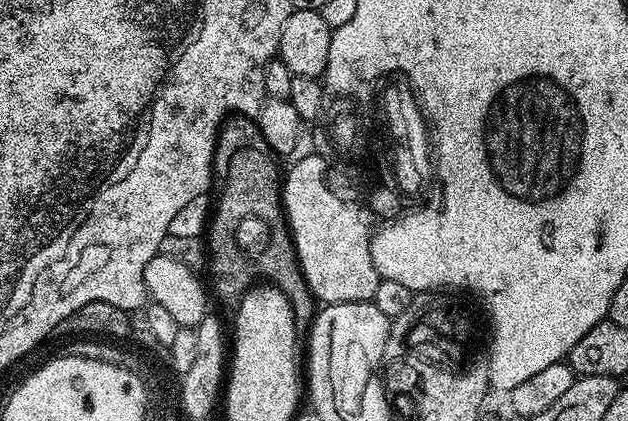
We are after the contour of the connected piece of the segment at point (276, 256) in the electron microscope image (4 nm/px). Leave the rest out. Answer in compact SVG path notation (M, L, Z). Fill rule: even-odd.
M256 151L240 154L232 166L231 175L235 182L231 186L222 186L220 203L215 203L214 213L210 218L210 225L206 231L207 257L212 268L212 286L216 294L224 302L239 303L247 290L254 285L252 274L268 274L267 281L276 286L286 295L288 303L296 317L297 335L304 336L311 331L313 321L318 313L317 299L312 297L312 289L304 278L300 269L300 260L296 257L296 244L292 240L292 232L288 229L288 220L282 205L282 170L276 165L277 159L266 158Z

